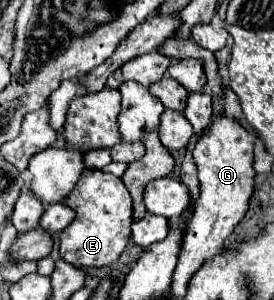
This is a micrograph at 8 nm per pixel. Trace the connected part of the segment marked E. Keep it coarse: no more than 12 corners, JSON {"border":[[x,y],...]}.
{"border":[[86,169],[64,199],[74,221],[60,257],[114,263],[130,239],[132,199],[120,177]]}

